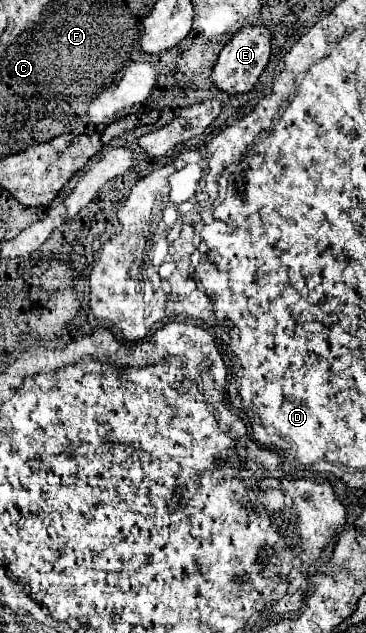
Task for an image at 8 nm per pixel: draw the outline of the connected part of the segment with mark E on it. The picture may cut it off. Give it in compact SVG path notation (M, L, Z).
M243 26L233 34L233 38L225 44L225 48L219 54L219 60L215 64L215 70L211 74L211 80L217 88L229 92L229 94L239 94L239 92L249 92L257 78L261 76L263 68L269 62L271 54L271 40L273 40L273 30L267 26Z

